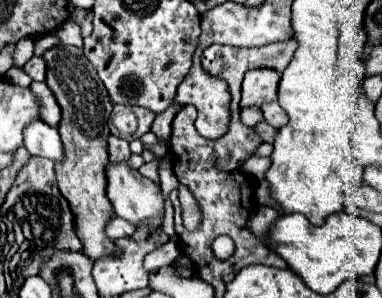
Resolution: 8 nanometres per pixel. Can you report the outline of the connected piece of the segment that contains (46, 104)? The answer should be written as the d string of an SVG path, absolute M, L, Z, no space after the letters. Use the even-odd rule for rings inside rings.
M32 83L30 89L38 95L40 99L40 105L42 105L42 121L46 125L52 125L54 129L58 129L58 123L60 123L60 107L52 95L52 91L46 87L46 83Z

